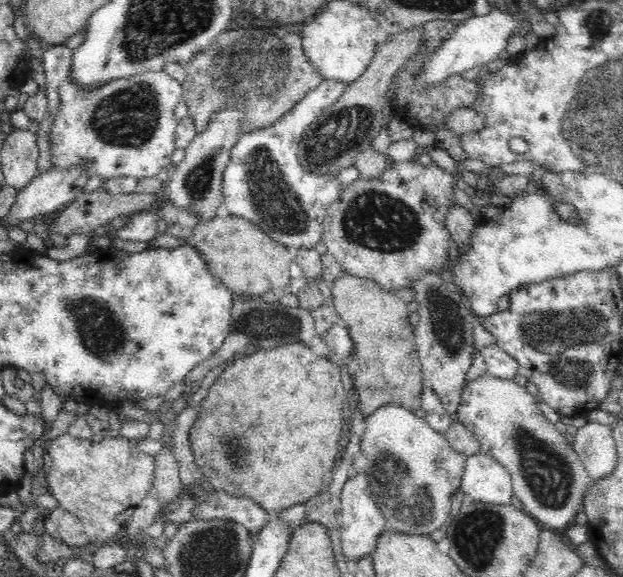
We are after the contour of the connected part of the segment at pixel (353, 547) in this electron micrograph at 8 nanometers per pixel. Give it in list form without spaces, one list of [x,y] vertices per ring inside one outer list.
[[[359,472],[355,478],[347,479],[341,497],[339,518],[339,532],[341,533],[342,553],[346,560],[361,560],[365,556],[372,556],[377,548],[379,534],[385,532],[385,517],[375,503],[372,488],[365,472]]]

